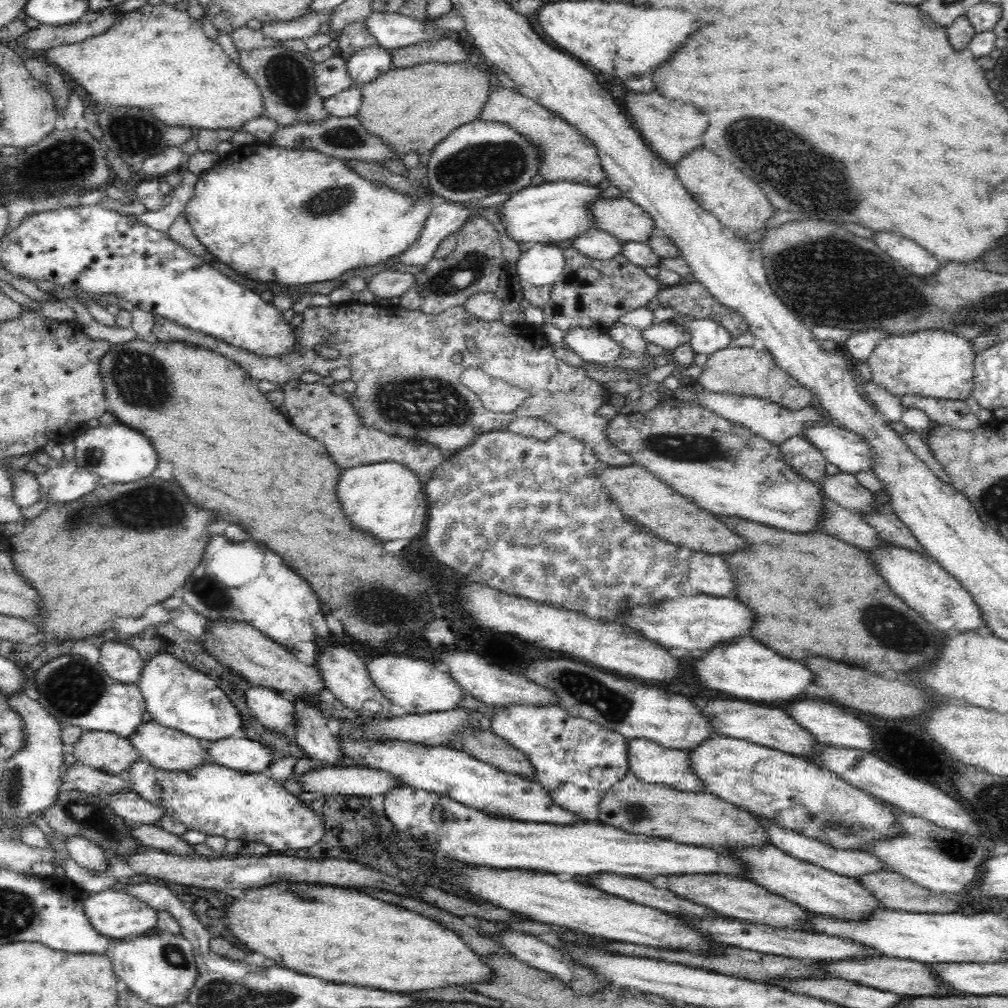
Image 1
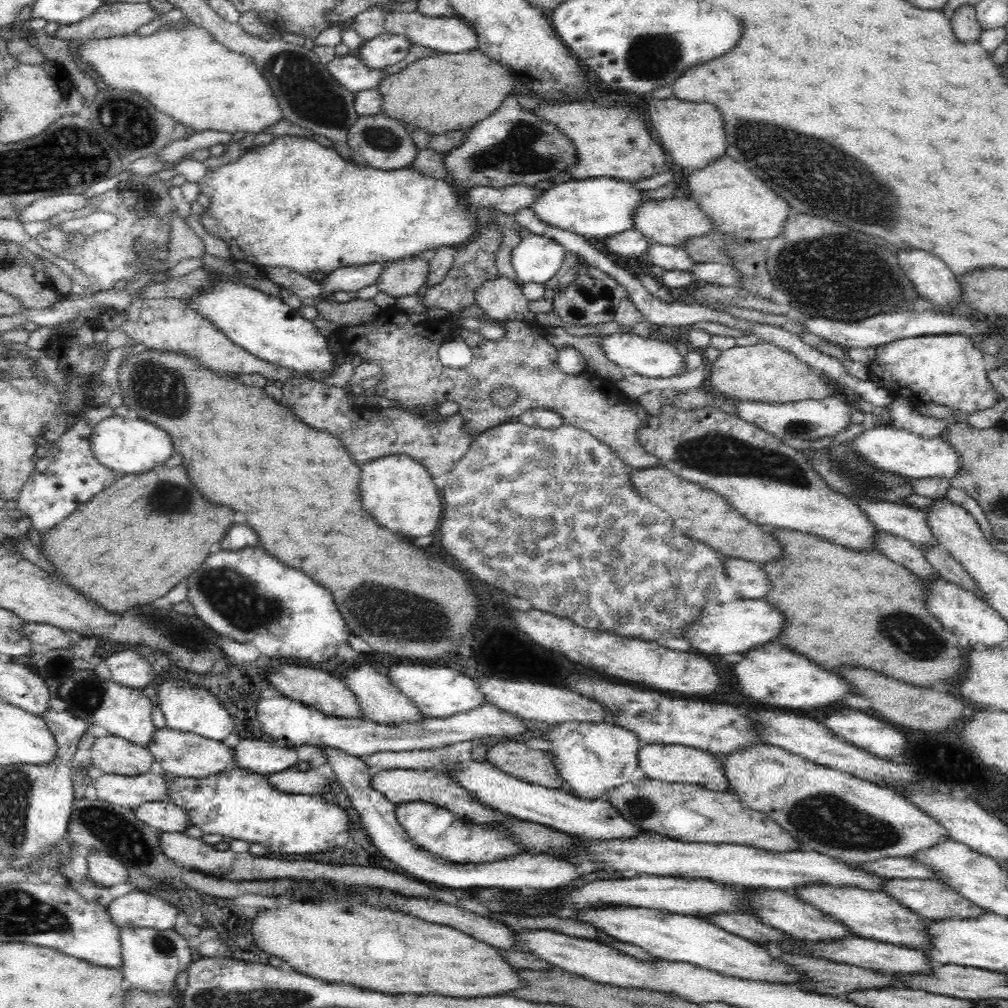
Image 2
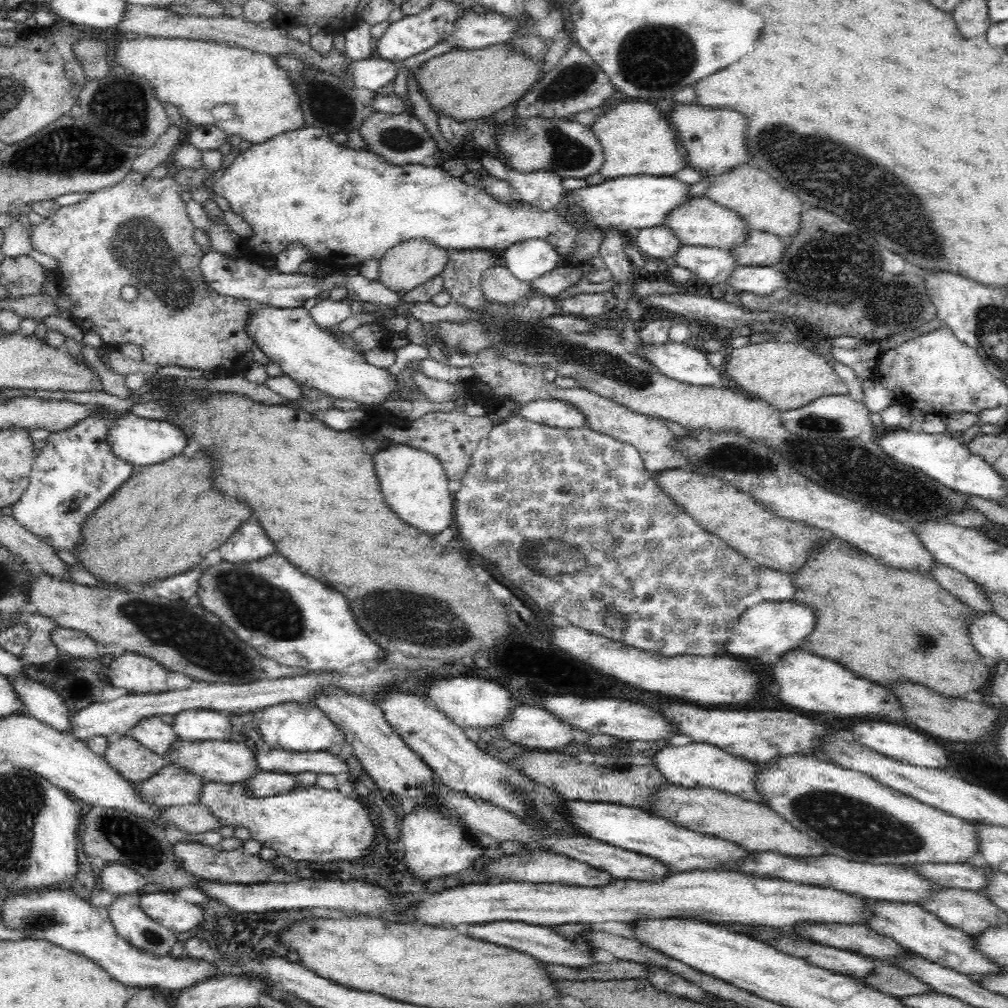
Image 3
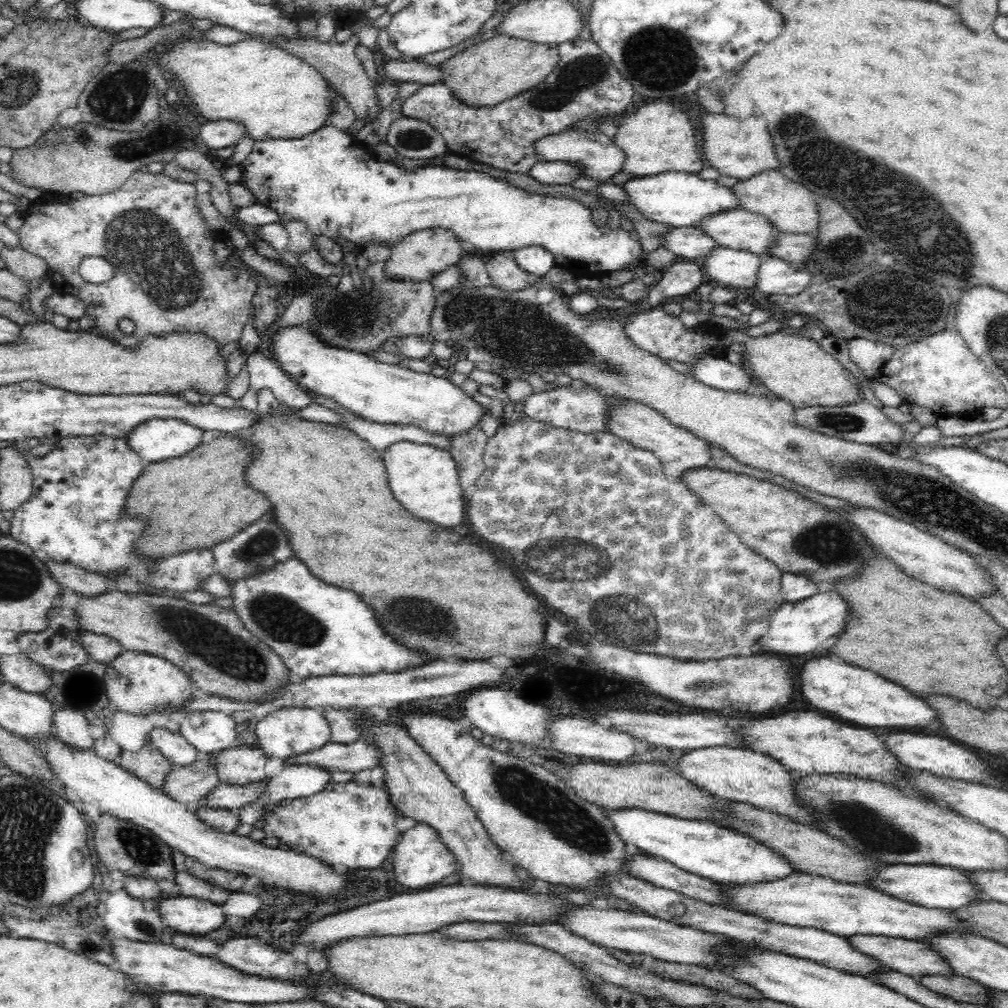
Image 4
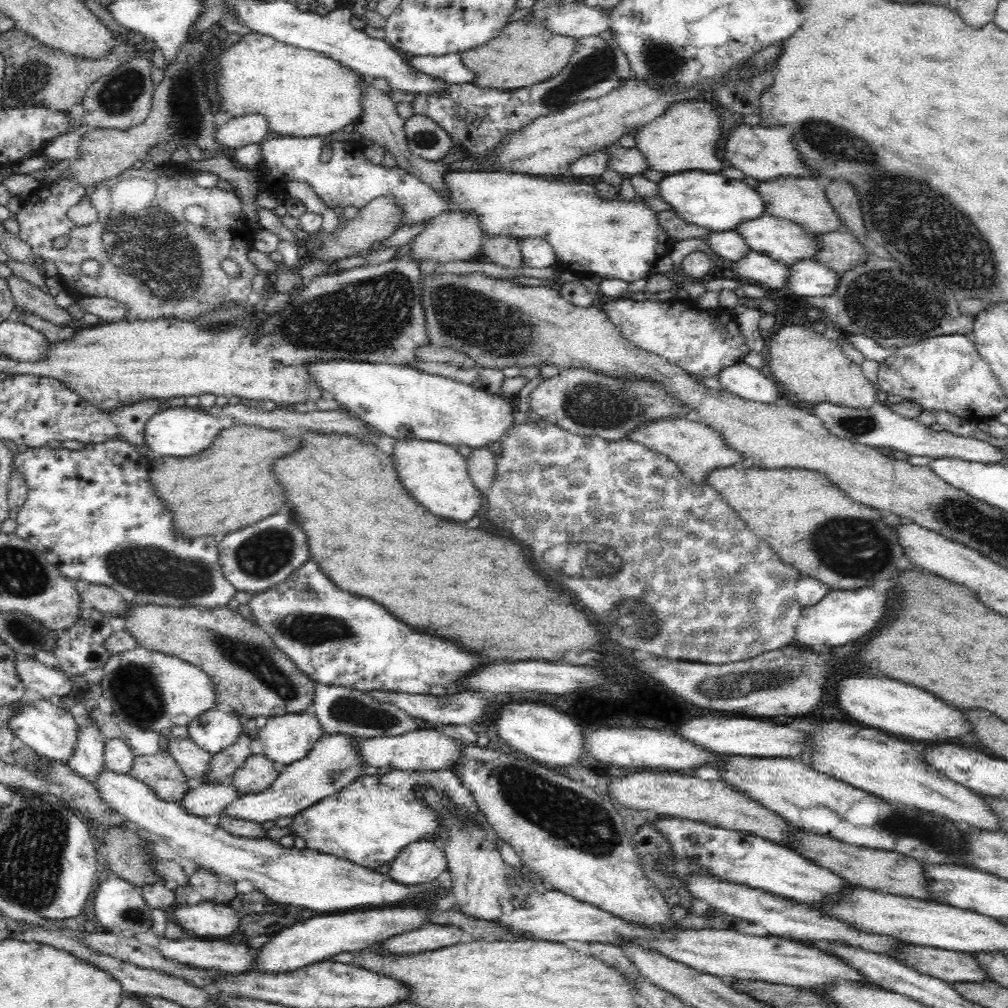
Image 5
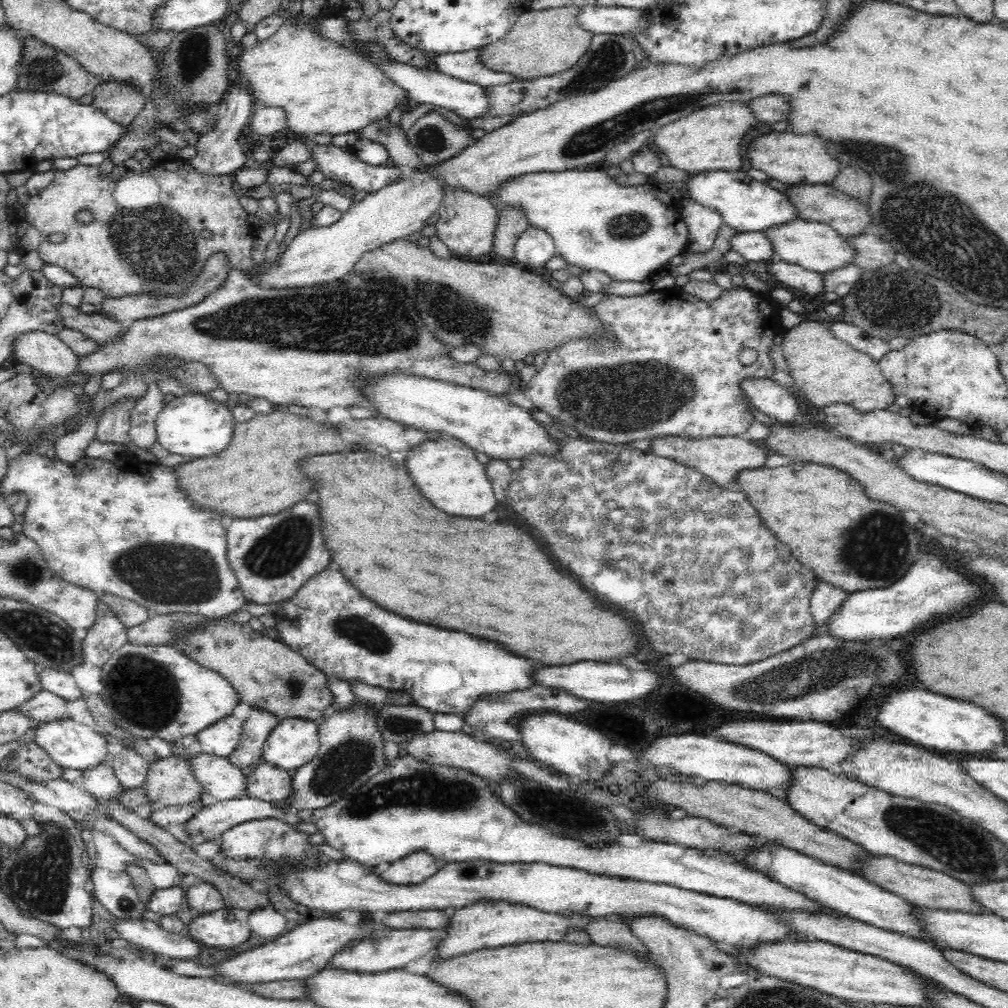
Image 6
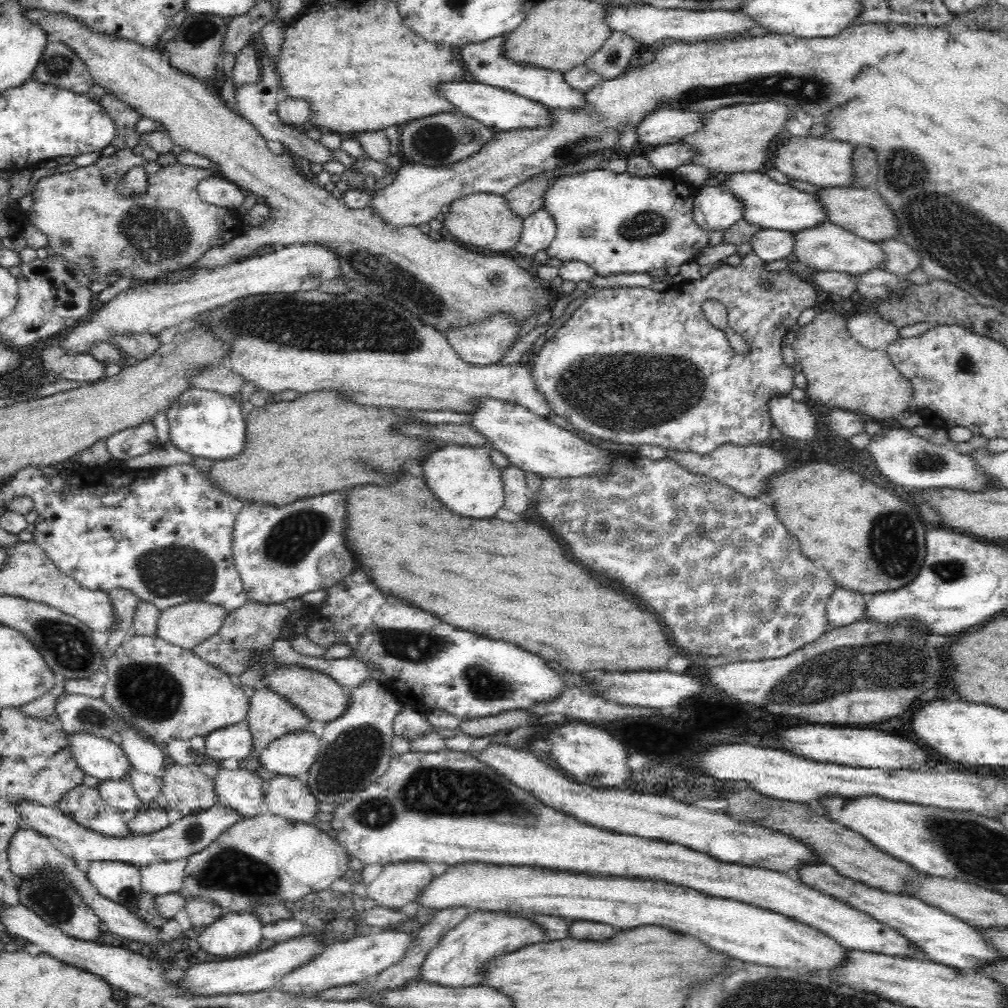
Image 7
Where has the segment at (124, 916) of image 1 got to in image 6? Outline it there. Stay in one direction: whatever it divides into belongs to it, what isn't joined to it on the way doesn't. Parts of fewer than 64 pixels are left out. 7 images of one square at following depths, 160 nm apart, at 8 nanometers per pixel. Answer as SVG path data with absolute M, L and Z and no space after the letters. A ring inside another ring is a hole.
M225 906L212 912L194 915L186 926L186 931L189 931L190 938L202 942L204 946L232 948L246 942L248 936L252 936L246 920L248 920L247 910L230 909Z

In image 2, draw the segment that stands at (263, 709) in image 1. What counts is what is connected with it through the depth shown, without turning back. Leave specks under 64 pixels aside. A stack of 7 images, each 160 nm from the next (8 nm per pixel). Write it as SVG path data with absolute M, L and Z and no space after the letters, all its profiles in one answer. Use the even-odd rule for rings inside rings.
M273 694L268 698L259 698L252 716L260 721L262 730L274 743L293 746L330 746L354 757L371 755L377 752L412 752L412 750L430 750L441 748L456 742L466 742L474 738L491 736L494 740L524 734L528 728L521 718L507 714L486 702L474 711L460 713L448 719L424 718L414 724L384 725L364 719L338 719L330 717L317 708L306 706L282 694Z

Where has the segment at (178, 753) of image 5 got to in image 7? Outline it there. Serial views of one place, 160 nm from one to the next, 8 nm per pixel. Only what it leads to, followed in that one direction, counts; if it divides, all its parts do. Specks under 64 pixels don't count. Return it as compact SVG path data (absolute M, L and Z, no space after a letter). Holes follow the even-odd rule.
M226 762L208 770L214 781L218 804L230 807L245 818L253 818L264 811L265 779L262 774Z

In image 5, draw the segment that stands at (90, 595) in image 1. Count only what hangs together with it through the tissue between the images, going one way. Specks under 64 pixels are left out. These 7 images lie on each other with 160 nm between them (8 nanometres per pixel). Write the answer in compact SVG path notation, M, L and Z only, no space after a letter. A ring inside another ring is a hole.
M226 425L212 444L198 454L182 459L160 456L150 459L148 481L162 504L172 511L172 524L176 535L211 536L221 539L222 536L232 531L237 531L254 522L264 520L267 516L272 516L278 512L280 506L284 506L286 496L282 492L282 486L272 476L270 468L272 468L274 460L294 451L294 448L298 448L298 444L300 444L300 437L282 435L282 432L272 431L272 429L254 427L254 425Z

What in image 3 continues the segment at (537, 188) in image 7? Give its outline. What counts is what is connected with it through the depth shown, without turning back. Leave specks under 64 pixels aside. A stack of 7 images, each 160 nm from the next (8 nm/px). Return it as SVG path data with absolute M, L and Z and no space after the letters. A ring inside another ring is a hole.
M502 263L483 272L480 289L482 289L482 294L486 300L498 301L498 303L506 305L506 307L518 304L531 291L528 281L518 280Z

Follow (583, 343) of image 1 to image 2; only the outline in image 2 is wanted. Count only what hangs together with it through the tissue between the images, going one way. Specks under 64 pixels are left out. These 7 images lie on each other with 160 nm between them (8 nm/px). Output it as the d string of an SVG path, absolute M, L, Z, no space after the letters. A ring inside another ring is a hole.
M614 333L599 338L598 342L604 356L617 364L628 373L638 374L645 378L671 378L676 372L684 368L682 356L676 352L676 348L666 342L658 342L656 337L644 338L635 333Z

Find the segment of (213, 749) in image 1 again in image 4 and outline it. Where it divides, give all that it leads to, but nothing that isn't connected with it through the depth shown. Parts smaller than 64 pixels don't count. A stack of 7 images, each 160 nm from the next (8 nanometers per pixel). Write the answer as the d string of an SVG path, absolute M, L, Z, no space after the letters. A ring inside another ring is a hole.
M364 739L342 745L328 741L322 748L282 759L286 765L316 765L328 772L360 772L378 766L378 749Z

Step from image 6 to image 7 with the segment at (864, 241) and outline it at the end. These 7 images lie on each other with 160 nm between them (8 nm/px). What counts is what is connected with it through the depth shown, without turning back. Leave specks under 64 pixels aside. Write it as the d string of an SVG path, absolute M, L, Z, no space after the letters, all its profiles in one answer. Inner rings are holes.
M892 238L876 240L874 243L884 251L885 260L881 265L884 271L904 278L905 275L910 274L912 270L916 270L920 266L916 252L912 252L902 240Z

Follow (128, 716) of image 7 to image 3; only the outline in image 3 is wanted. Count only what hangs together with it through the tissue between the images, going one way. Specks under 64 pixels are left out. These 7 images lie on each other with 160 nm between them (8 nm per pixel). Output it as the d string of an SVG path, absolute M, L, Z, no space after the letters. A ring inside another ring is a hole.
M125 653L111 661L108 680L118 688L133 692L164 692L167 690L167 669L154 659Z

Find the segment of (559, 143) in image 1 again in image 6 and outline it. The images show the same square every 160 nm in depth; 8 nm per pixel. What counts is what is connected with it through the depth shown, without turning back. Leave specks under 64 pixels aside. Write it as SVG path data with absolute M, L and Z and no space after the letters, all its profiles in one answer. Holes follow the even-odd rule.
M717 103L656 130L650 142L666 154L670 167L690 174L705 171L740 171L742 138L754 126L756 118L751 108L740 103Z

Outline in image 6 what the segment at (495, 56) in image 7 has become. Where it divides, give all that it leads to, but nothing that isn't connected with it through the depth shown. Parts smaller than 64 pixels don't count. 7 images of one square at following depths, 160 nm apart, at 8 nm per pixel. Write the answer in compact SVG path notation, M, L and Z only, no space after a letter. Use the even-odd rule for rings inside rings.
M478 49L436 54L432 61L434 61L434 68L432 69L472 84L498 86L498 84L514 82L512 75L494 72L482 65L482 61L478 57Z

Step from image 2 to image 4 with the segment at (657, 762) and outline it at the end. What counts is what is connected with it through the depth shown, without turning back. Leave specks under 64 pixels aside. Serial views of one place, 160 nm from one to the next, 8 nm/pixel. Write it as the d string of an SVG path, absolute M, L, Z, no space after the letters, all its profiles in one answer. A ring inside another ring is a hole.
M725 746L696 748L694 751L683 752L676 761L675 770L696 787L710 792L720 800L751 804L760 810L787 816L807 826L812 824L809 812L796 804L793 772L786 770L766 753Z

